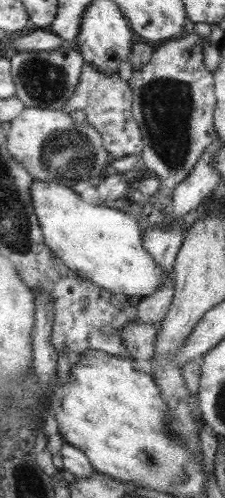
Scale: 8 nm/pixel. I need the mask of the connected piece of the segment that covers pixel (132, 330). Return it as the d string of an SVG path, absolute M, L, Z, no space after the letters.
M132 321L132 323L124 325L124 346L131 357L148 365L154 358L156 343L158 343L158 331L160 331L158 324Z

